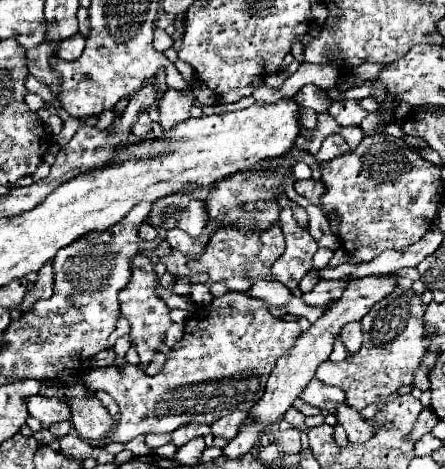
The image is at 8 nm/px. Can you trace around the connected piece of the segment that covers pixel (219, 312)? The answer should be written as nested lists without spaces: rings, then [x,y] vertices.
[[[228,292],[207,306],[197,307],[184,326],[184,338],[174,344],[174,348],[166,354],[166,364],[160,374],[146,376],[138,366],[124,362],[122,366],[106,366],[94,368],[84,376],[84,384],[96,392],[108,392],[116,404],[120,406],[120,422],[114,426],[112,442],[130,442],[140,434],[166,434],[176,428],[198,422],[212,424],[216,418],[232,414],[234,410],[250,410],[258,398],[262,398],[262,390],[266,388],[266,378],[276,366],[276,360],[284,356],[302,334],[298,322],[286,322],[274,318],[266,310],[264,300],[248,298],[244,292]]]

